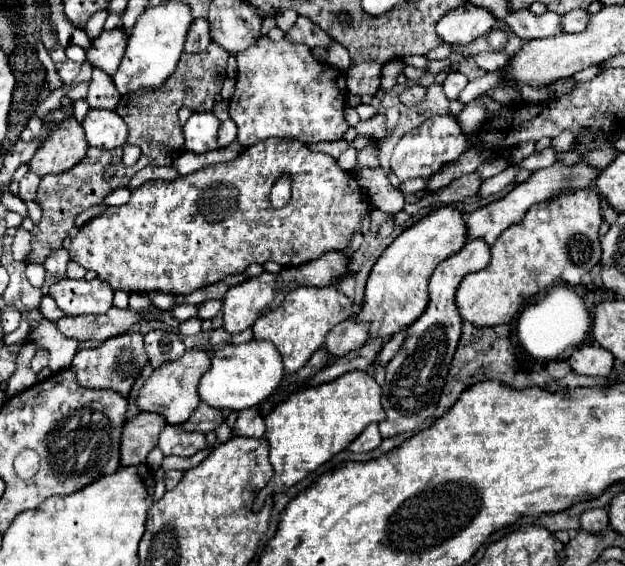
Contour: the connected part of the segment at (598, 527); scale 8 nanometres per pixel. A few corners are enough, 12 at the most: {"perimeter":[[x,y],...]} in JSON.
{"perimeter":[[605,509],[581,515],[581,529],[601,533],[609,527]]}

